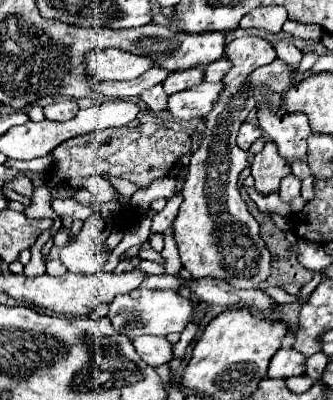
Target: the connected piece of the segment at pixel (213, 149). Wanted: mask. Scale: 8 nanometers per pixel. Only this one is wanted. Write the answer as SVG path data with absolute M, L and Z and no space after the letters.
M241 37L227 45L225 59L231 61L231 69L227 71L227 77L223 79L223 93L219 93L219 101L215 103L215 109L211 109L211 113L207 113L205 131L203 131L201 143L199 143L199 149L193 151L189 157L189 175L187 175L185 187L181 191L183 203L179 207L179 215L175 217L175 223L173 223L181 263L195 279L215 277L215 279L225 279L229 285L233 285L237 289L253 289L253 287L261 287L265 283L265 279L269 277L271 255L269 255L263 239L259 237L259 223L249 213L245 201L239 195L239 187L237 187L239 173L247 165L247 151L237 147L235 137L237 137L239 127L245 123L247 115L255 109L255 91L251 89L251 85L247 85L247 77L255 69L271 63L275 57L277 57L277 53L275 53L273 45L261 37Z

